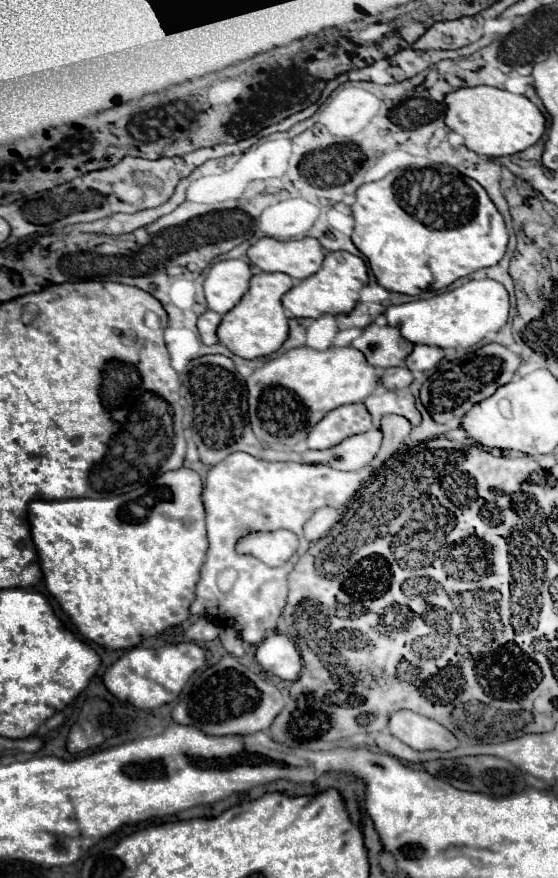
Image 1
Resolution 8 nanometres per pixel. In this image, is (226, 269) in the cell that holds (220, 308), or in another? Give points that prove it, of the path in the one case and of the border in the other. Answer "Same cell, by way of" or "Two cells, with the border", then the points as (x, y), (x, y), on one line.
Same cell, by way of (231, 283)

